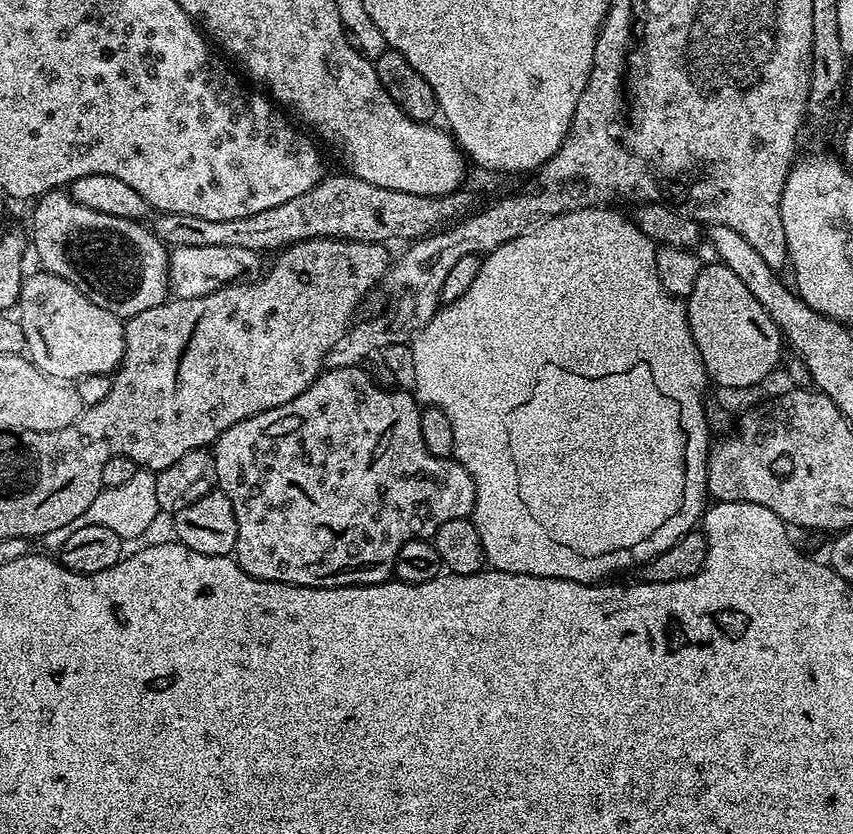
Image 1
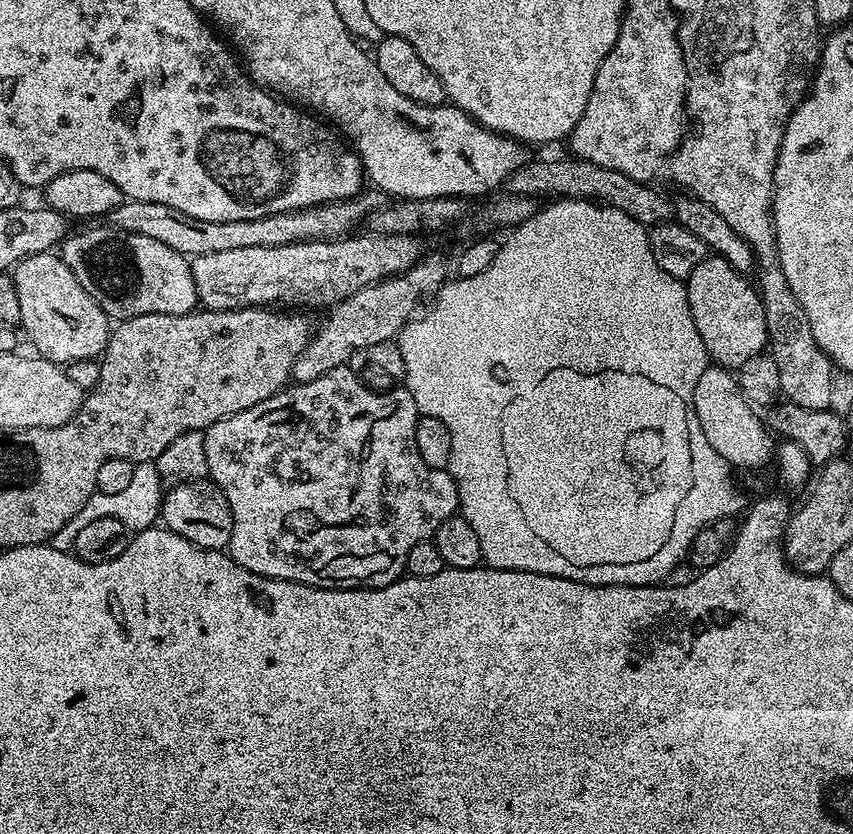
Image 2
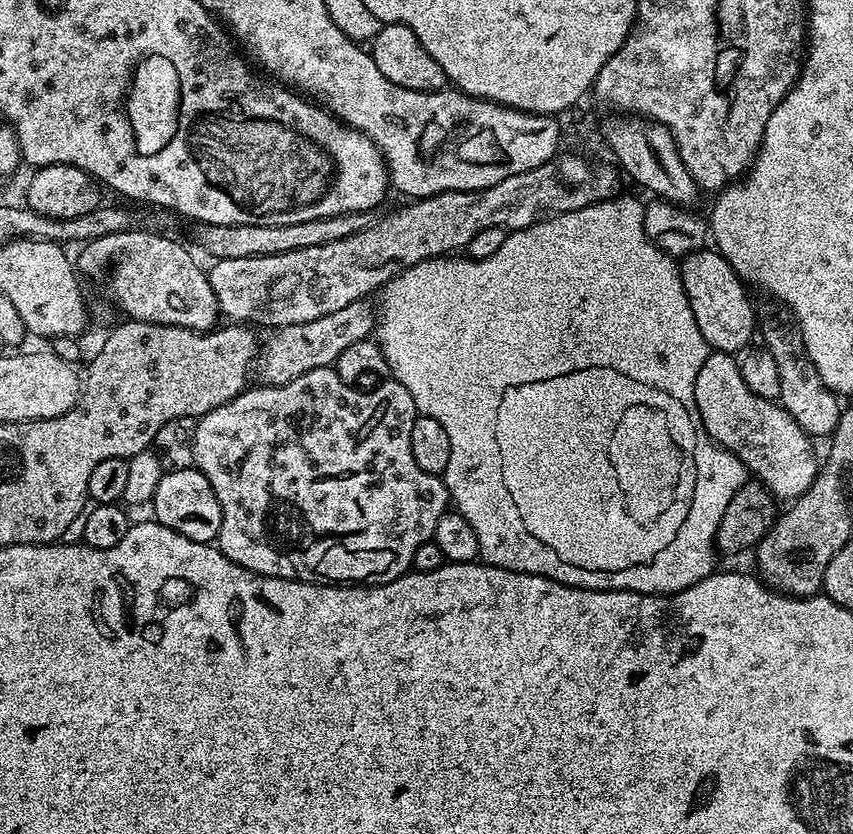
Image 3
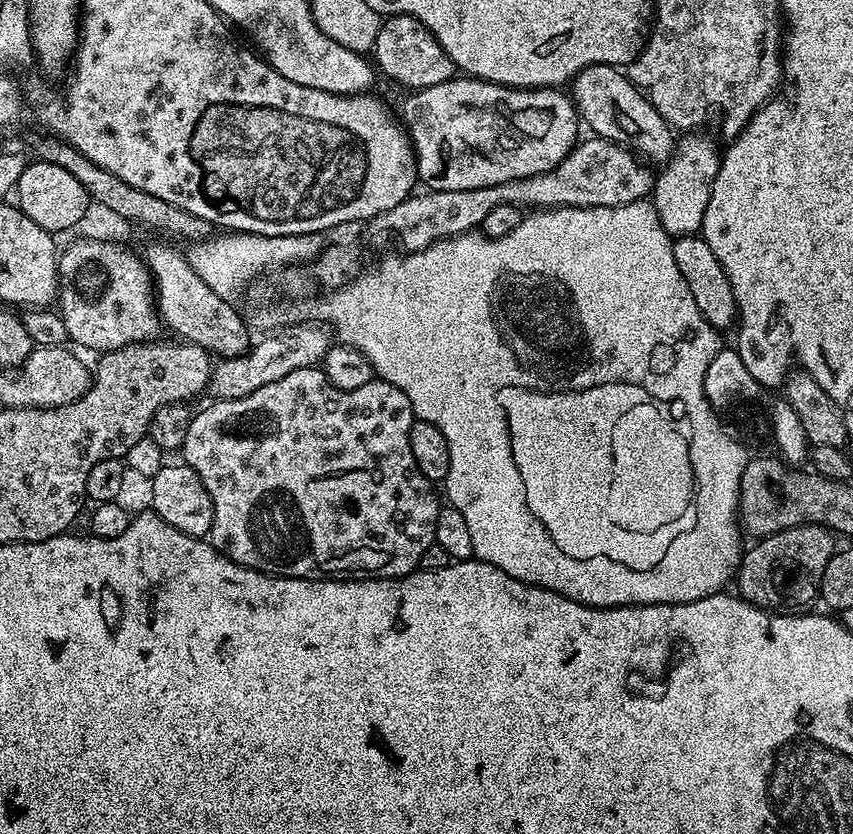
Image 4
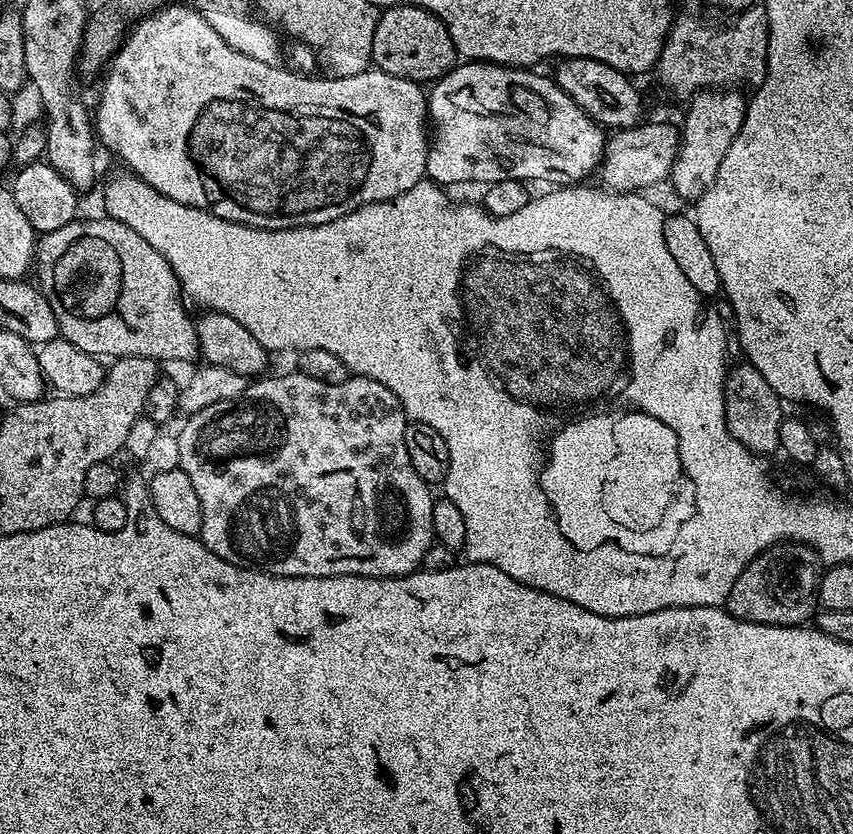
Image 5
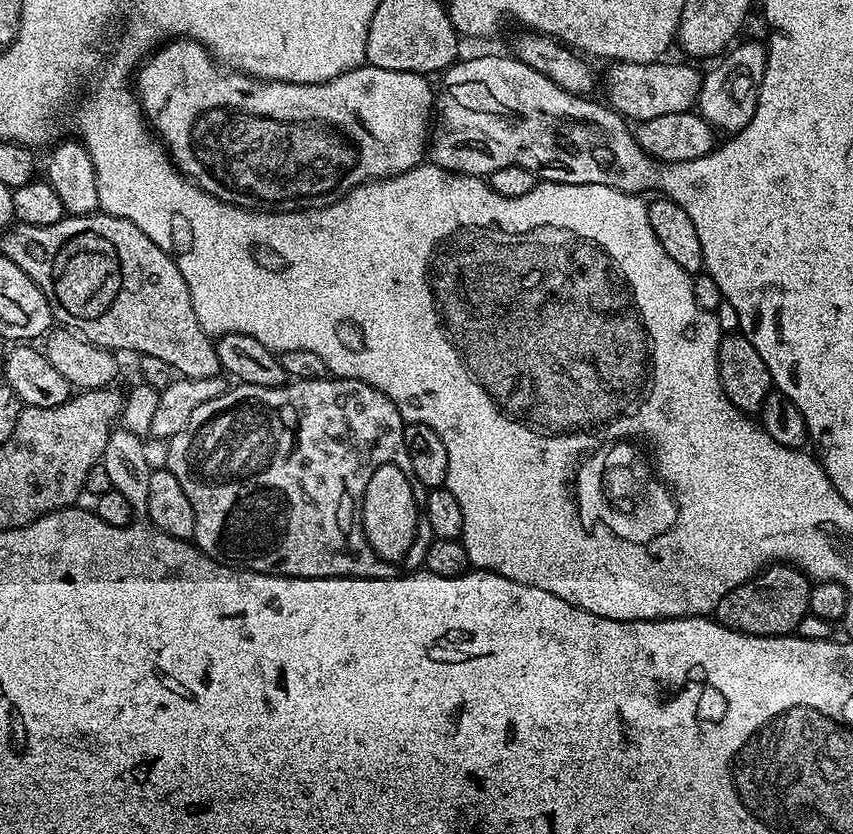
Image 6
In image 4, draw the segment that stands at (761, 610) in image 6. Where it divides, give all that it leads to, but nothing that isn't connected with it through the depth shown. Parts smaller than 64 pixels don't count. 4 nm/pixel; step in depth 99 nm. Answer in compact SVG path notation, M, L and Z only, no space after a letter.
M799 524L785 532L757 539L752 549L745 551L734 577L734 588L743 600L754 606L767 608L776 614L796 614L820 594L822 574L826 562L837 551L837 537L823 524Z

